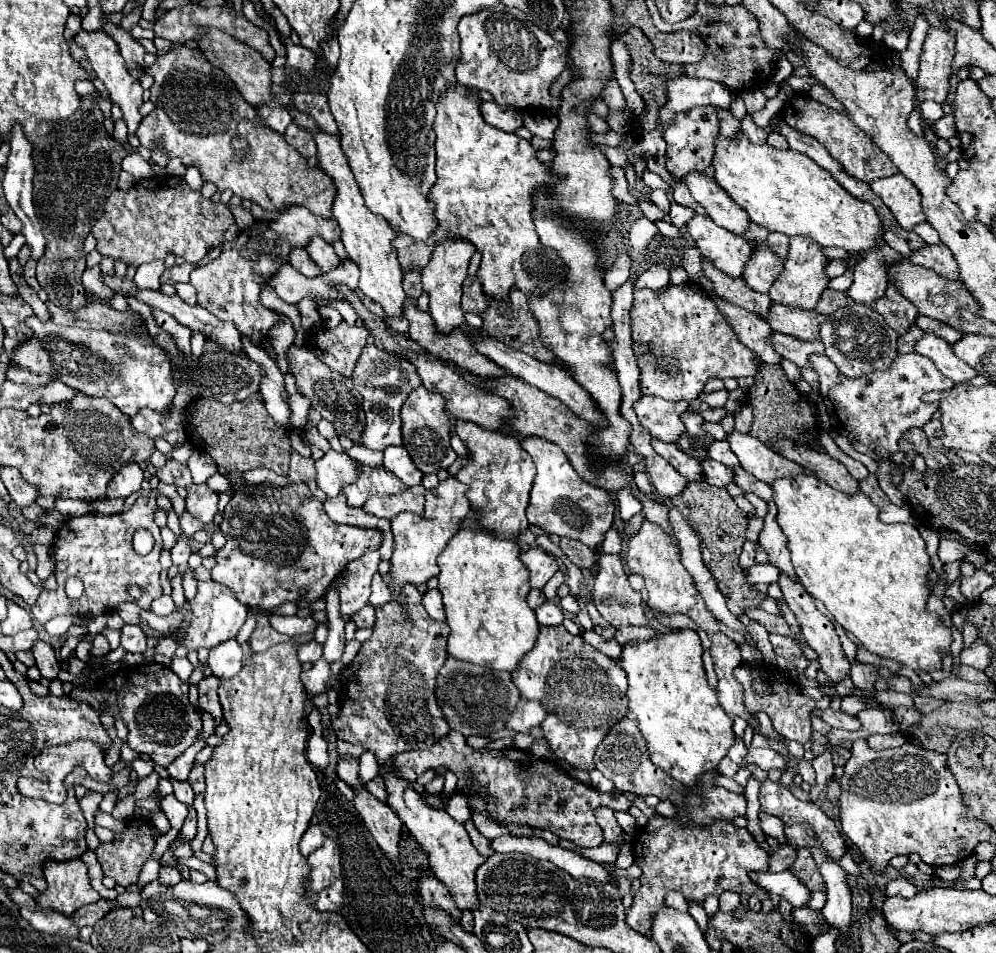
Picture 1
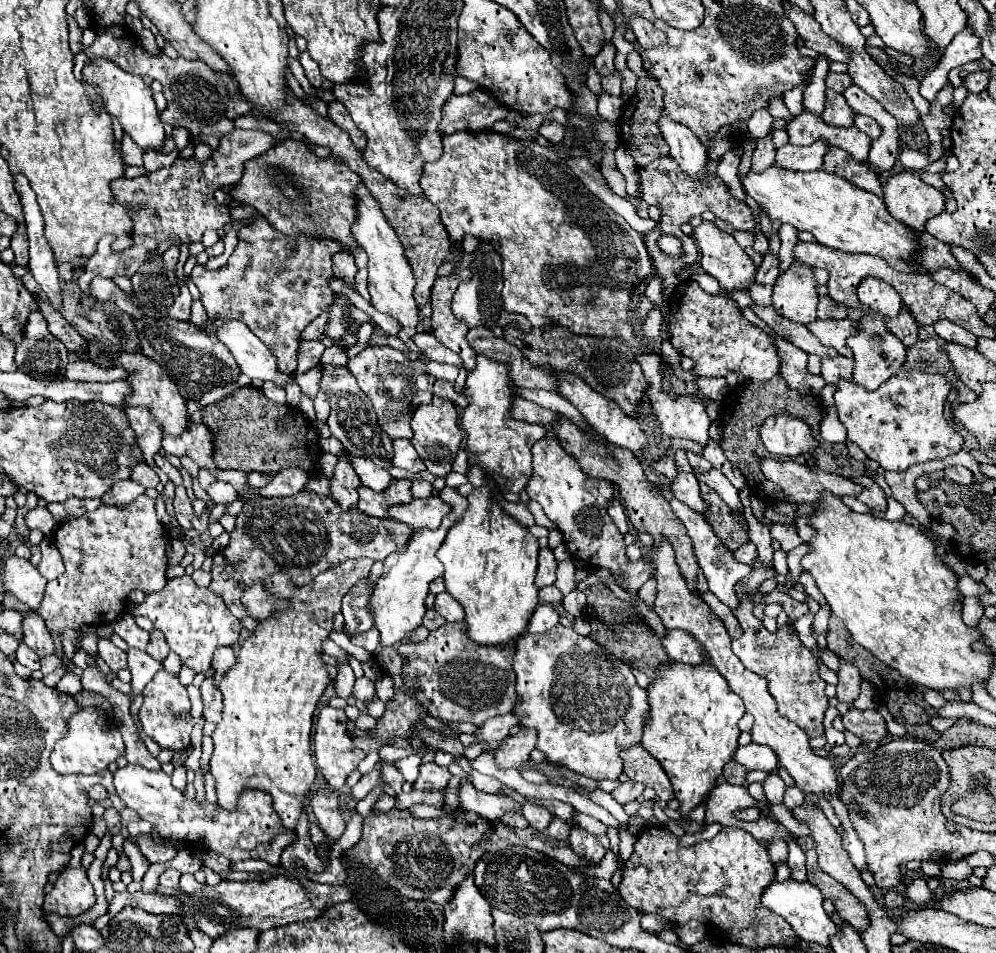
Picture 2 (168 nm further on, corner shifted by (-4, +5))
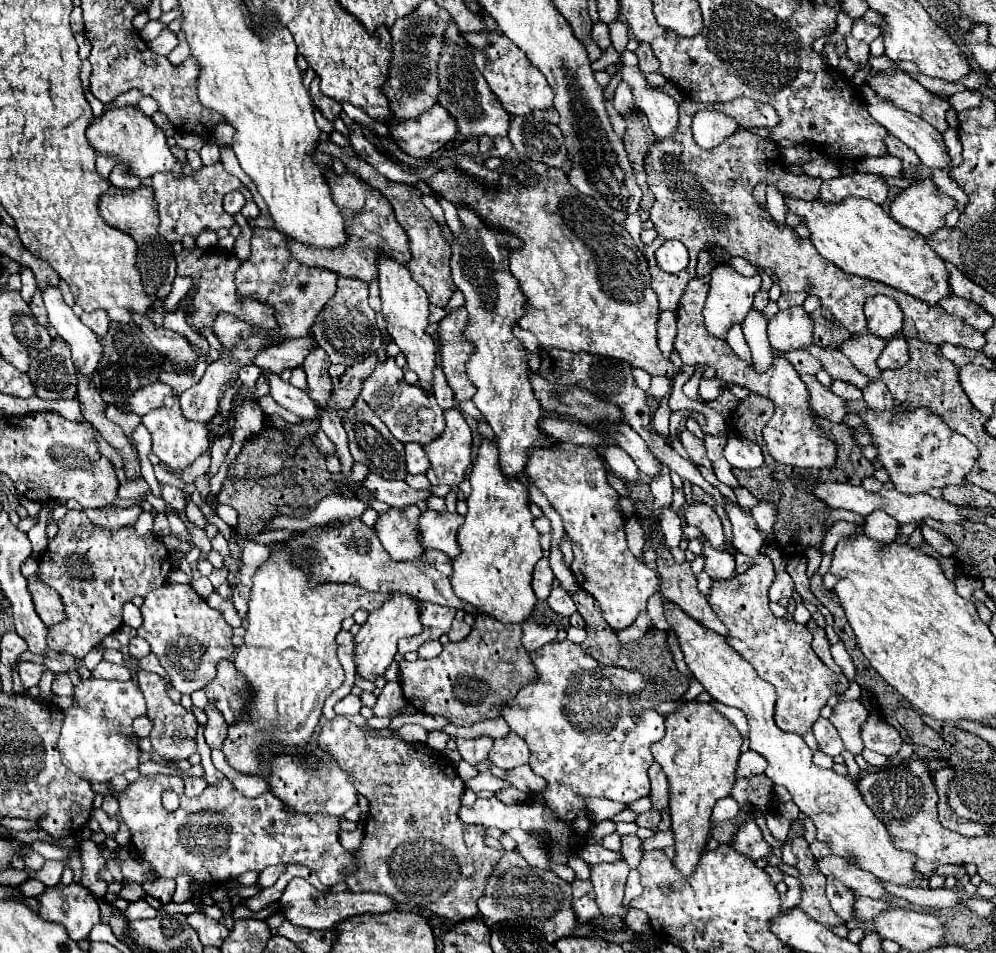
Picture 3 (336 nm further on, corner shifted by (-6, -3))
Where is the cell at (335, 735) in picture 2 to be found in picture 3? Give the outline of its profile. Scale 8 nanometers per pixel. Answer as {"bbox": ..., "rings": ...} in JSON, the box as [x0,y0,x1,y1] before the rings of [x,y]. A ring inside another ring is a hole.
{"bbox":[318,716,500,922],"rings":[[[336,716],[332,722],[326,722],[326,724],[324,724],[324,728],[322,728],[322,732],[320,732],[320,738],[318,738],[320,746],[324,746],[324,748],[330,750],[330,754],[334,756],[334,760],[338,762],[338,766],[354,778],[354,784],[356,784],[358,792],[360,792],[362,796],[366,796],[366,800],[370,802],[370,820],[366,822],[366,836],[364,836],[364,840],[362,840],[362,846],[360,846],[360,852],[358,852],[360,856],[356,856],[356,858],[360,860],[360,862],[358,862],[360,866],[358,866],[358,872],[356,872],[356,874],[352,874],[352,876],[346,878],[348,888],[350,888],[352,892],[380,892],[380,894],[392,896],[392,898],[398,900],[400,904],[406,904],[406,906],[410,906],[410,908],[430,910],[432,914],[442,916],[442,918],[448,918],[448,920],[452,920],[452,922],[464,922],[464,920],[468,920],[468,918],[476,918],[476,916],[478,916],[478,906],[476,906],[476,902],[478,902],[478,898],[484,894],[484,884],[486,884],[488,876],[492,874],[492,866],[498,864],[500,852],[494,850],[494,848],[488,848],[488,846],[484,844],[484,840],[482,840],[484,826],[464,824],[464,822],[458,818],[458,808],[460,808],[460,796],[462,796],[462,792],[464,792],[464,782],[462,782],[460,776],[456,774],[456,770],[454,770],[452,766],[448,766],[448,764],[446,764],[446,766],[436,766],[436,764],[428,766],[426,762],[432,760],[432,754],[430,754],[428,750],[418,750],[418,748],[416,748],[416,746],[426,746],[426,744],[420,744],[420,742],[412,744],[412,742],[404,742],[404,740],[400,740],[400,738],[372,738],[370,732],[372,732],[370,726],[368,726],[368,728],[366,728],[366,726],[356,726],[356,724],[352,724],[346,716]]]}

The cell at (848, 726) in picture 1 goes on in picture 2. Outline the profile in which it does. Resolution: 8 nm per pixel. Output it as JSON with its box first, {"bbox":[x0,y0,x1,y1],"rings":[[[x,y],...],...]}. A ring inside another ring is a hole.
{"bbox":[842,710,888,742],"rings":[[[848,710],[842,716],[842,724],[848,732],[856,734],[864,742],[880,742],[888,736],[886,722],[876,710]]]}

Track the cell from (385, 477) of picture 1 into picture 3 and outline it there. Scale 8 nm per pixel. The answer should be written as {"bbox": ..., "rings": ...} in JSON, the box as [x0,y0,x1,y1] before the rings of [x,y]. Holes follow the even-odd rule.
{"bbox":[376,506,424,562],"rings":[[[418,506],[392,508],[390,512],[380,514],[376,522],[376,534],[392,560],[410,562],[424,552],[420,544],[418,518],[420,518]]]}

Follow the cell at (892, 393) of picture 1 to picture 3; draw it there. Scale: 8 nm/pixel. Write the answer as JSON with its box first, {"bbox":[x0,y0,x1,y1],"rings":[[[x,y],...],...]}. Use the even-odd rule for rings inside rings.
{"bbox":[860,406,980,494],"rings":[[[896,406],[892,412],[884,410],[878,414],[868,408],[860,416],[870,430],[872,442],[878,446],[878,460],[888,470],[894,488],[902,494],[924,494],[930,488],[964,484],[966,474],[980,456],[978,448],[968,438],[952,432],[944,420],[924,408],[916,408],[908,414],[902,406]]]}

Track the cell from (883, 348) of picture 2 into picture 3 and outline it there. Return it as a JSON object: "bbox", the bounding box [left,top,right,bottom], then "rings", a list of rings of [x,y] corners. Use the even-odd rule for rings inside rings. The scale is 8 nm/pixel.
{"bbox":[864,380,896,410],"rings":[[[874,380],[864,388],[864,402],[872,410],[894,410],[896,400],[882,380]]]}

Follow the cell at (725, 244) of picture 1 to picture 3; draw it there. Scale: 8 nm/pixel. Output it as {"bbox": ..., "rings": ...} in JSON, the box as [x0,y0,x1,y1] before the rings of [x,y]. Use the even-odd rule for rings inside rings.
{"bbox":[704,264,762,340],"rings":[[[728,264],[718,266],[712,270],[712,282],[710,282],[710,294],[704,306],[704,326],[706,330],[720,340],[726,340],[726,332],[734,326],[734,324],[742,324],[746,314],[752,310],[752,302],[756,292],[762,286],[762,278],[760,276],[740,276],[736,270],[732,270]]]}

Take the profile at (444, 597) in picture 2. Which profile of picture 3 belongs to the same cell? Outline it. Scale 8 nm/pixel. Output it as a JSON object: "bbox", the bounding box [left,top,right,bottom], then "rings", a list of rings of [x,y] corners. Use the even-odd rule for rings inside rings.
{"bbox":[448,620,472,642],"rings":[[[454,620],[454,624],[452,624],[452,630],[450,630],[448,638],[450,638],[450,642],[460,642],[460,640],[464,640],[464,638],[470,634],[470,630],[472,630],[472,628],[470,628],[466,622]]]}

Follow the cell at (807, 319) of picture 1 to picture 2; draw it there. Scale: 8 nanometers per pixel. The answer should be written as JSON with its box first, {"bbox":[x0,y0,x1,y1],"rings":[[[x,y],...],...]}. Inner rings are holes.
{"bbox":[806,318,856,356],"rings":[[[850,318],[844,320],[814,320],[806,324],[806,328],[820,340],[820,344],[826,344],[834,348],[842,356],[852,356],[850,348],[846,346],[846,338],[856,332],[856,324]]]}

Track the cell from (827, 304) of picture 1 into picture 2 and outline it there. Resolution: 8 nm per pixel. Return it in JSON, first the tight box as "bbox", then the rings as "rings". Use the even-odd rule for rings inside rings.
{"bbox":[818,296,846,318],"rings":[[[822,296],[818,302],[818,318],[846,318],[846,308],[834,304],[830,296]]]}

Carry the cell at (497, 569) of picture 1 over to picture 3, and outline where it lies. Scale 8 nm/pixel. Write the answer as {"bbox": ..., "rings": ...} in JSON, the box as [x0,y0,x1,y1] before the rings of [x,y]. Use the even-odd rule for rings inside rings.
{"bbox":[452,440,542,624],"rings":[[[484,440],[478,448],[470,484],[472,494],[468,498],[468,514],[458,530],[462,554],[452,562],[454,592],[460,600],[504,624],[524,622],[536,604],[530,580],[536,562],[542,558],[540,534],[532,524],[534,516],[528,508],[528,488],[518,478],[506,480],[498,466],[496,442],[490,440]]]}

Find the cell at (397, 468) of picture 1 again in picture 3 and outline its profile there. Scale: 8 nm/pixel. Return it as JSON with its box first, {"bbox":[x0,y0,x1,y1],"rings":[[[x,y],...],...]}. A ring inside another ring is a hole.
{"bbox":[406,444,428,474],"rings":[[[406,444],[406,466],[410,474],[424,474],[428,470],[428,456],[420,444]]]}

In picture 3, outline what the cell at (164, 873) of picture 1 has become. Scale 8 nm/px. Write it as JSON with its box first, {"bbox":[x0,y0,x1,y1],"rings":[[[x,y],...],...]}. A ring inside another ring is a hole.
{"bbox":[142,876,176,904],"rings":[[[152,876],[152,878],[148,878],[148,880],[142,884],[144,892],[146,892],[148,896],[160,900],[162,904],[172,902],[174,886],[176,886],[174,880],[166,880],[166,878],[158,878],[158,876]]]}

